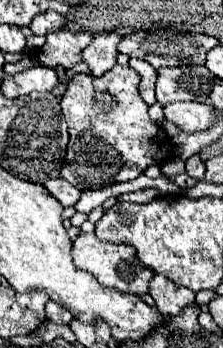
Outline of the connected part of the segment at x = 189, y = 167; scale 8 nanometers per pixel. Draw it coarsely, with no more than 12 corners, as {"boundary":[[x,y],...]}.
{"boundary":[[198,154],[186,162],[186,174],[194,180],[204,178],[204,162]]}

